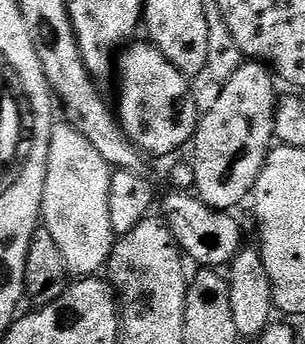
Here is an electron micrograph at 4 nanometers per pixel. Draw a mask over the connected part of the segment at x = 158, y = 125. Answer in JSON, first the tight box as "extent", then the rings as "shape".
{"extent":[114,42,202,156],"shape":[[[133,42],[119,52],[114,75],[120,78],[120,104],[115,104],[114,111],[126,137],[145,156],[172,155],[195,140],[202,107],[196,104],[189,76],[183,75],[151,42],[143,42]]]}

